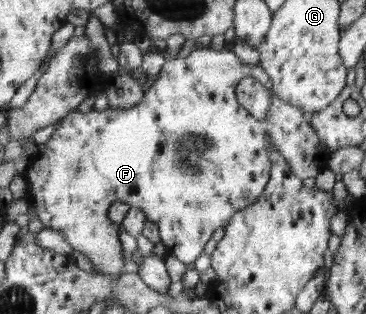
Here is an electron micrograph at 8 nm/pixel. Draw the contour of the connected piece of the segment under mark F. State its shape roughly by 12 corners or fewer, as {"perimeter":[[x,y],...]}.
{"perimeter":[[226,49],[172,58],[131,110],[66,115],[27,167],[40,221],[126,270],[115,202],[195,263],[253,205],[274,147],[331,151]]}

